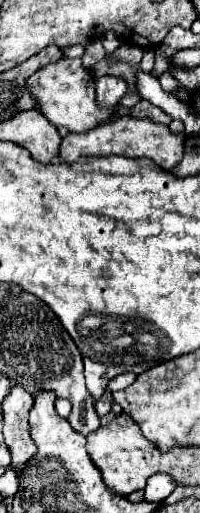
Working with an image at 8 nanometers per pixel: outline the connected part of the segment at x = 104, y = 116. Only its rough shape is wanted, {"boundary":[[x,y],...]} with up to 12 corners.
{"boundary":[[63,57],[29,77],[53,125],[71,133],[107,123],[93,75]]}

